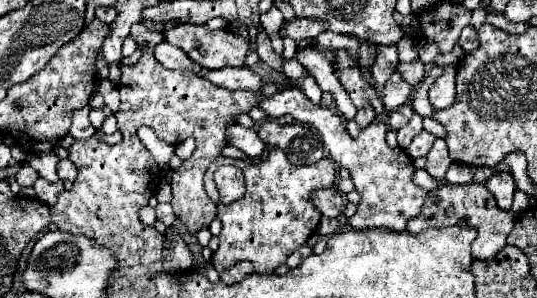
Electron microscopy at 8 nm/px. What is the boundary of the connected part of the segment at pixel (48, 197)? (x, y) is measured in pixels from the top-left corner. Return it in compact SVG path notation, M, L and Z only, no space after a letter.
M38 178L36 184L34 184L34 192L36 192L36 196L38 196L42 202L54 206L56 200L58 200L58 194L64 192L64 184L62 184L62 180L58 180L58 182L52 184L52 182L46 182L44 178Z

